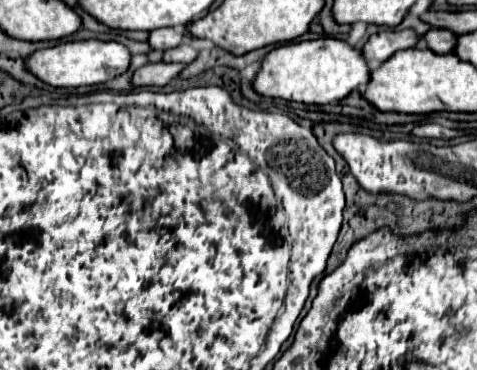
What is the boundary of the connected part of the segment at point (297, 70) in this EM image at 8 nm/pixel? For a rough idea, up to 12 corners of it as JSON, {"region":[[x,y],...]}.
{"region":[[345,40],[271,50],[253,88],[331,104],[367,86],[371,68]]}

